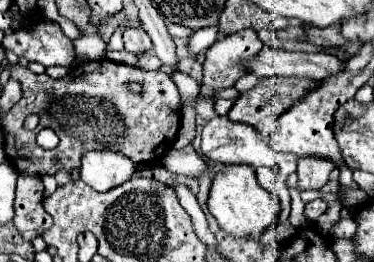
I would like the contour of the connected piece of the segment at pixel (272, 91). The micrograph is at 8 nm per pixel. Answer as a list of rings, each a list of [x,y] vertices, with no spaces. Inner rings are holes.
[[[262,78],[258,80],[258,84],[240,94],[240,98],[234,102],[232,110],[228,112],[228,118],[232,122],[242,122],[248,126],[254,126],[254,130],[258,130],[258,134],[268,140],[270,132],[272,132],[272,124],[276,122],[278,116],[282,116],[282,112],[286,112],[286,108],[292,108],[302,94],[312,92],[318,86],[318,80],[298,80],[298,78]]]

